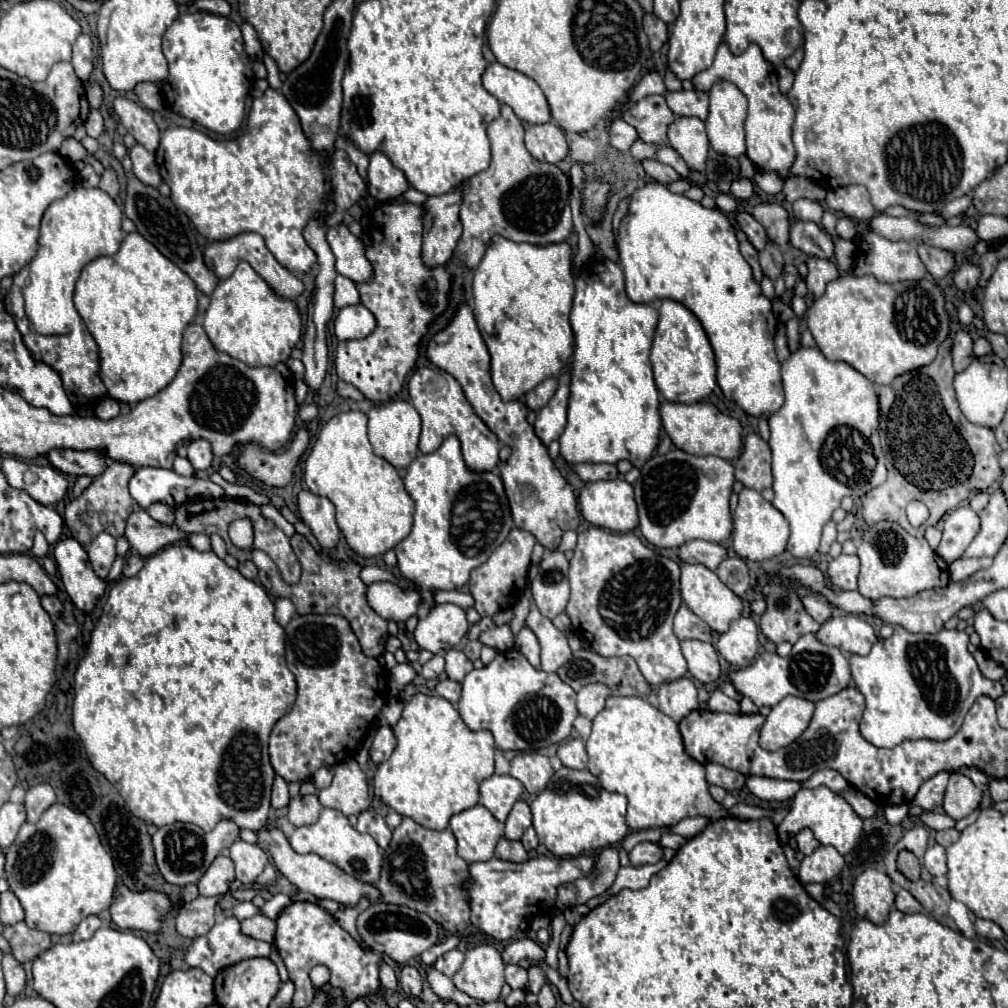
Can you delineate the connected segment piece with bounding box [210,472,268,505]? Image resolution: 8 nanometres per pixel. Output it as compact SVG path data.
M214 472L210 476L210 480L221 486L225 491L225 495L232 497L232 499L238 499L238 501L250 501L250 503L256 503L256 505L268 503L268 499L266 499L264 495L254 493L254 491L252 491L250 487L246 487L246 485L230 485L218 472Z

